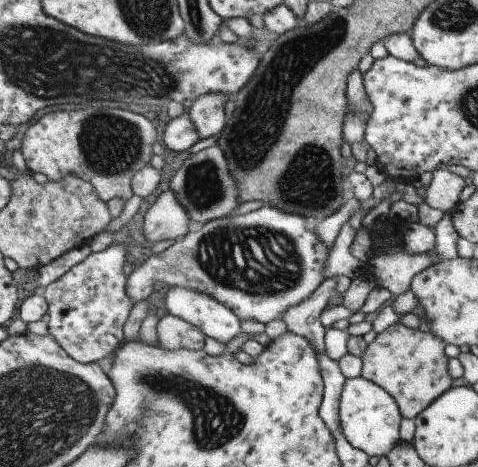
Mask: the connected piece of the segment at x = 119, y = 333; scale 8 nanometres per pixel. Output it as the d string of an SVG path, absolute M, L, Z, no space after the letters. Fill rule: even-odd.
M123 242L101 253L93 252L84 262L43 291L51 306L50 333L81 363L100 362L116 354L126 343L125 326L135 304L127 291L130 276L124 272L129 255L127 246Z

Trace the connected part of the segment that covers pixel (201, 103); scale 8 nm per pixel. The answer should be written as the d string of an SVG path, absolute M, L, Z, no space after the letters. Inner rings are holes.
M223 92L201 96L194 102L191 115L200 131L201 140L222 135L222 132L226 130L228 119L226 106L228 106L228 102L230 102L230 95Z

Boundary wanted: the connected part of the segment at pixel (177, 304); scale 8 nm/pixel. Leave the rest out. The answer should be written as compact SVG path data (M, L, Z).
M174 287L168 292L166 303L172 314L194 323L225 345L244 332L242 319L235 309L197 289Z

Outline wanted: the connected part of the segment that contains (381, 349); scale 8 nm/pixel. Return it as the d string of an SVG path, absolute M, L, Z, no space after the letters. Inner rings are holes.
M400 321L379 332L374 341L367 344L361 356L361 376L390 393L400 414L414 420L433 400L452 386L448 373L448 357L444 353L447 344L434 333L424 332L402 325Z

